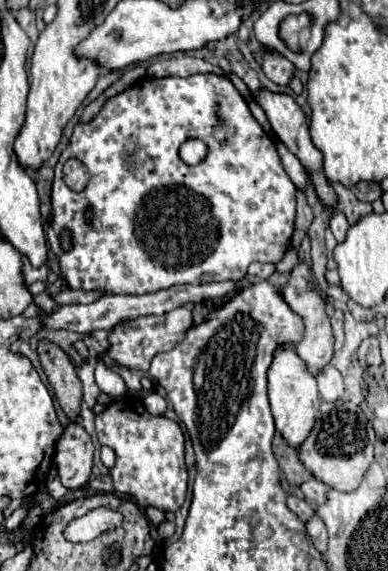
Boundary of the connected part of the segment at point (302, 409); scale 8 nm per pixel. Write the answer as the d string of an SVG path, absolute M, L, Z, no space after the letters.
M290 347L278 349L278 353L274 355L274 365L270 367L268 373L268 397L270 397L276 431L284 437L284 441L290 447L298 451L316 423L316 413L322 399L316 389L316 379L310 377L310 373L306 373L306 365L302 365L298 353Z

